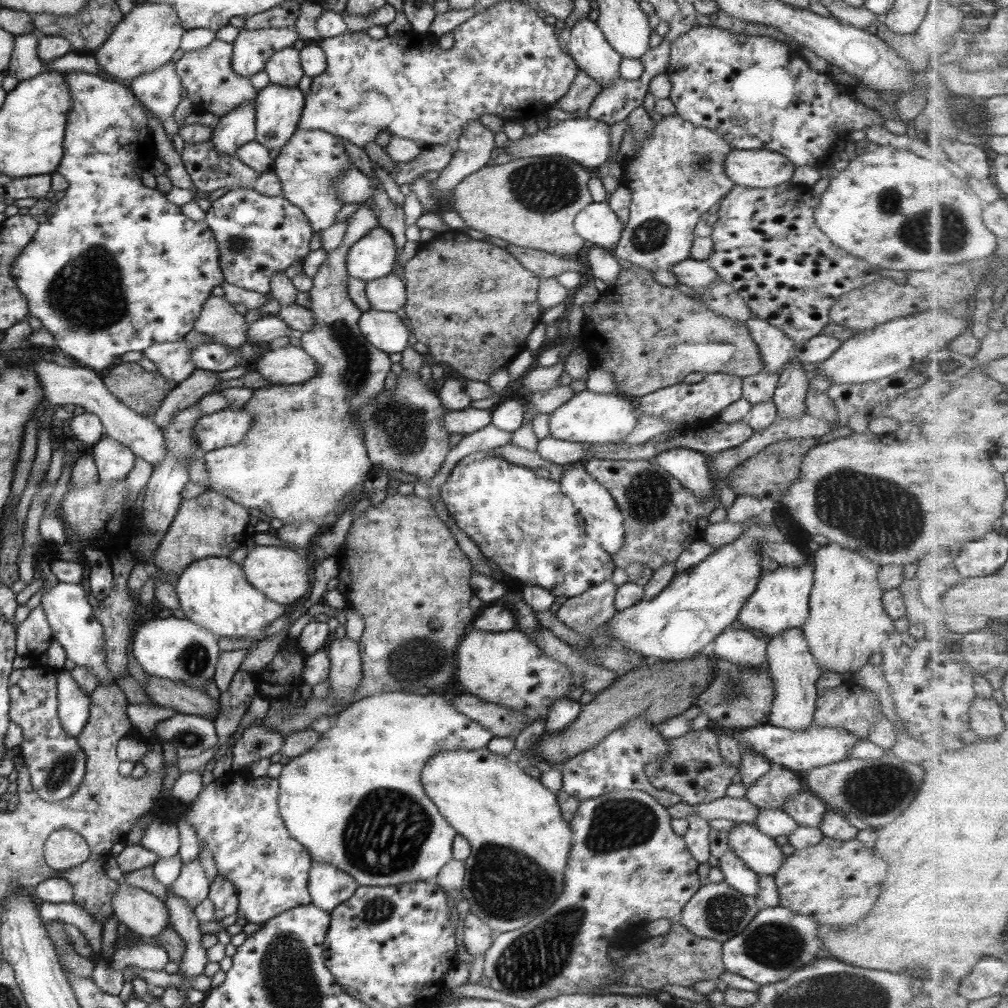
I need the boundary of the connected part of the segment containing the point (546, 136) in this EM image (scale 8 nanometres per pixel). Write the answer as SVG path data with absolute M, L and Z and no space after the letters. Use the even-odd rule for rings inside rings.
M587 116L566 119L555 126L549 126L534 135L523 135L517 141L507 141L505 147L499 150L509 153L512 159L527 158L528 156L562 156L575 161L583 168L594 171L598 165L609 158L609 125L597 122Z

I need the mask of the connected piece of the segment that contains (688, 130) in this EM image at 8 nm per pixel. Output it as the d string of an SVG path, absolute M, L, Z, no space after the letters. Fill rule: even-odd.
M665 116L654 122L652 131L640 140L638 150L624 164L621 184L631 191L627 226L620 232L619 240L612 248L613 257L648 270L670 270L677 262L690 258L693 227L699 216L725 196L734 185L724 173L724 158L733 149L722 136L703 126L696 126L675 116Z

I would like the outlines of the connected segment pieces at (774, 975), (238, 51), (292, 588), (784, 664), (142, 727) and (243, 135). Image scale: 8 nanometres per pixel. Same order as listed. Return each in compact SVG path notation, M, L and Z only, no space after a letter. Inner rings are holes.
M779 905L757 911L745 928L722 943L722 963L725 970L743 976L759 987L791 976L818 958L822 942L818 937L820 927L814 917L791 912Z
M294 27L262 28L257 30L239 29L231 43L231 68L240 77L249 77L263 71L265 62L283 47L291 47L298 39Z
M259 546L248 549L247 555L241 562L246 581L265 595L266 599L280 605L294 604L298 598L303 598L311 583L312 558L306 555L302 559L289 547Z
M790 628L781 634L771 636L766 639L765 662L772 680L774 699L771 703L769 713L769 724L786 728L789 731L797 732L809 728L812 722L812 716L815 710L816 687L815 680L819 678L821 672L813 655L808 651L808 646L800 628Z
M130 704L125 707L127 720L143 738L152 739L159 721L173 716L176 712L170 708L154 704Z
M252 98L249 102L238 104L233 110L218 117L209 140L215 152L233 158L240 146L253 141L254 114L254 98Z

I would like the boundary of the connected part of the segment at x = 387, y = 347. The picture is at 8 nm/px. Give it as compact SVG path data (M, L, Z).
M366 310L359 316L358 328L363 339L387 354L401 352L412 340L409 329L394 312Z

